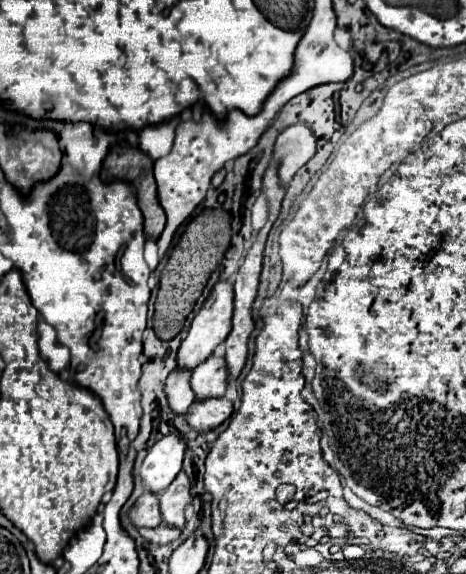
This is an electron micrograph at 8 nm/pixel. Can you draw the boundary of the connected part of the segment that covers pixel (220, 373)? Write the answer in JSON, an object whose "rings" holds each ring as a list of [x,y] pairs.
{"rings":[[[208,357],[204,363],[200,363],[190,377],[190,387],[196,395],[194,401],[200,399],[212,399],[222,397],[228,389],[228,373],[224,357]]]}

